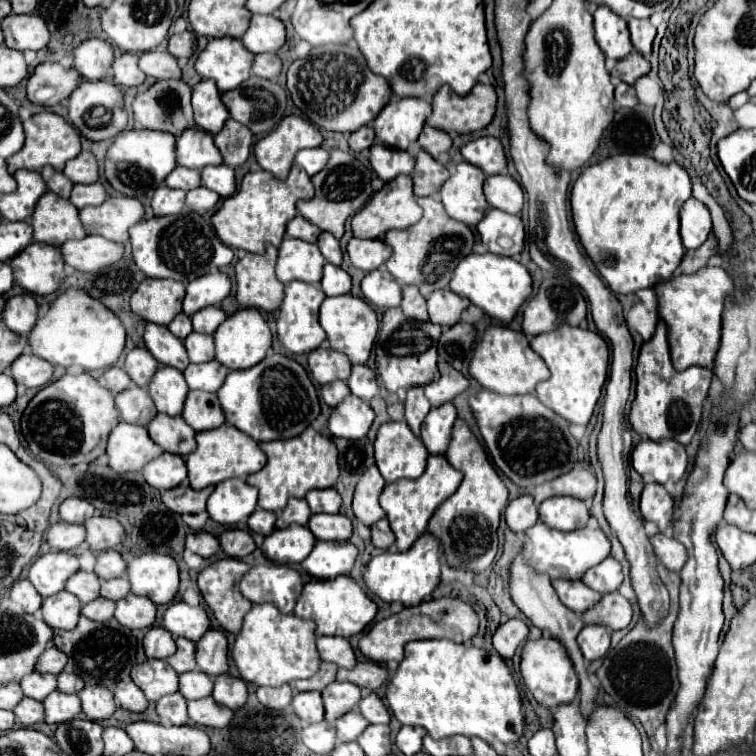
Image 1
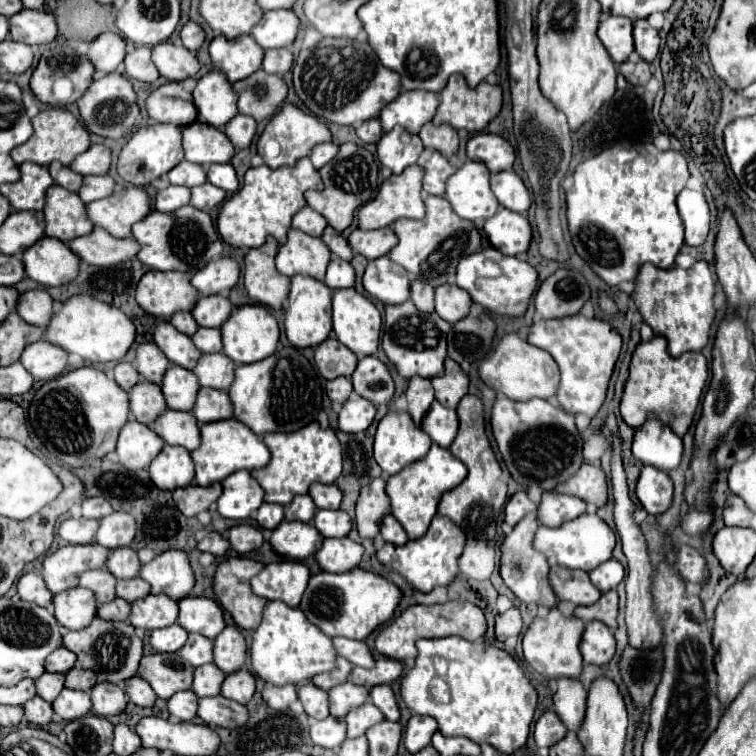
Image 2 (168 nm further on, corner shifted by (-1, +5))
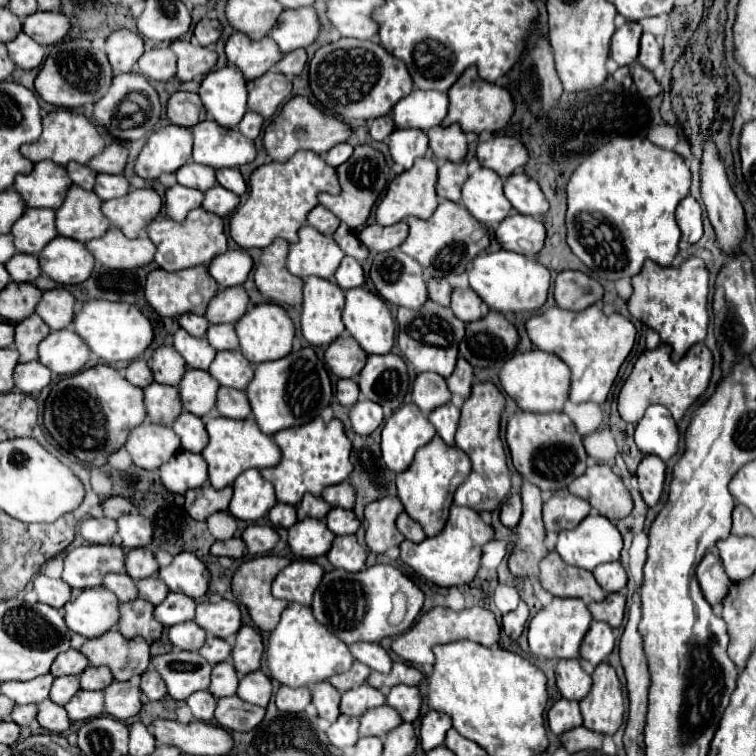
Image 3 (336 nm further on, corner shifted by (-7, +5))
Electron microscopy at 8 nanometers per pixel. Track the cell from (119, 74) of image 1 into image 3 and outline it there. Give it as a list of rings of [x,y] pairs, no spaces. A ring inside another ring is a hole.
[[[149,48],[137,62],[137,70],[147,80],[169,80],[175,76],[177,56],[173,56],[171,48]]]

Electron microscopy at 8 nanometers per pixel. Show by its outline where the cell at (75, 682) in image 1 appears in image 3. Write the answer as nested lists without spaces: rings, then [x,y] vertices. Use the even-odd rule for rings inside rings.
[[[87,666],[79,678],[83,690],[105,690],[113,682],[113,674],[105,666]]]

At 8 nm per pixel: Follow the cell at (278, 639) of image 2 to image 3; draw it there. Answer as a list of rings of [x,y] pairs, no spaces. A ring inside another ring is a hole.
[[[289,604],[281,616],[279,626],[269,636],[267,666],[269,666],[271,678],[285,686],[291,686],[291,688],[309,688],[311,690],[311,702],[301,712],[305,712],[309,718],[317,718],[317,726],[325,734],[327,734],[329,726],[335,722],[329,722],[319,716],[319,710],[313,704],[313,688],[317,682],[323,682],[323,680],[331,678],[333,674],[341,674],[341,672],[349,670],[351,664],[353,664],[353,656],[351,656],[347,644],[341,642],[335,634],[331,634],[323,624],[319,624],[309,606]]]

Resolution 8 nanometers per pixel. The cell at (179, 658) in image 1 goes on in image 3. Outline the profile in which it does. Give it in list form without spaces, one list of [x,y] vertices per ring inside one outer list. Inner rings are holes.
[[[209,636],[205,646],[199,650],[199,654],[209,662],[209,664],[219,664],[231,656],[231,644],[221,638]]]

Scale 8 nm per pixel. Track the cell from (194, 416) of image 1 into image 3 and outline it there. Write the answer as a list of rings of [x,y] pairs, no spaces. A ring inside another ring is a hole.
[[[221,386],[219,394],[217,394],[217,412],[221,416],[227,416],[227,418],[245,420],[245,418],[251,416],[249,398],[245,396],[243,390]]]

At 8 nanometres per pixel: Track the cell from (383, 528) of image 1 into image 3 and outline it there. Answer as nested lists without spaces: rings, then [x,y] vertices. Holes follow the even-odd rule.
[[[401,512],[401,514],[399,514],[399,518],[397,518],[397,528],[399,528],[399,532],[401,532],[407,540],[411,540],[411,542],[421,542],[421,540],[427,538],[425,532],[423,532],[423,528],[421,528],[407,512]]]

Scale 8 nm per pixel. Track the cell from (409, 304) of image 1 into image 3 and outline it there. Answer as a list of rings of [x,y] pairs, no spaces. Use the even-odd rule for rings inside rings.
[[[431,278],[429,280],[429,298],[441,306],[449,306],[451,302],[451,286],[443,278]]]

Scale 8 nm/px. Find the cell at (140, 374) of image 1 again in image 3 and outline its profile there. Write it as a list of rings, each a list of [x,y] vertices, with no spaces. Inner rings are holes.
[[[159,346],[153,354],[153,376],[159,384],[177,386],[181,376],[185,374],[185,360],[181,360],[181,354],[171,346]]]

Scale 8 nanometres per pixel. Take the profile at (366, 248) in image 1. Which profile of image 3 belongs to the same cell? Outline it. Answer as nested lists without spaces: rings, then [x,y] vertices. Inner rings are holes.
[[[399,222],[399,224],[393,224],[393,226],[379,226],[379,224],[371,224],[371,226],[365,226],[361,232],[359,232],[359,240],[369,248],[369,250],[375,250],[375,252],[387,252],[387,250],[393,250],[397,246],[401,246],[405,242],[409,234],[409,228],[405,222]]]

